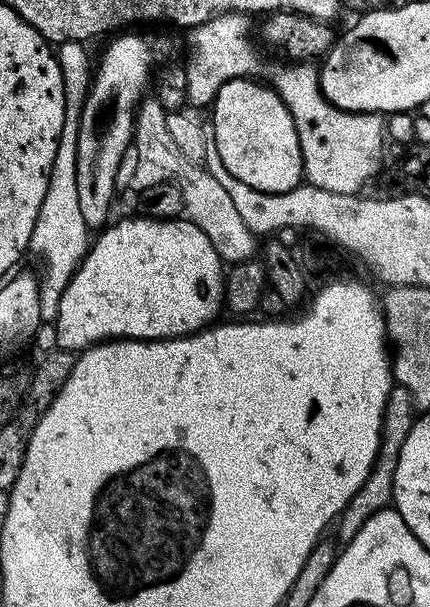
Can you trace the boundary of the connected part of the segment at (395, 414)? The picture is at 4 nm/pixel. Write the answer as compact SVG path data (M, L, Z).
M399 385L393 386L384 410L384 427L380 430L380 448L376 454L376 464L372 466L370 477L366 477L362 489L358 489L358 493L354 493L354 497L350 497L346 509L338 517L341 540L353 539L358 533L358 529L362 529L362 525L366 525L366 521L370 521L370 517L374 517L374 513L385 510L392 503L394 469L398 469L398 453L402 453L402 445L414 422L412 411L414 412L414 404L407 389Z

